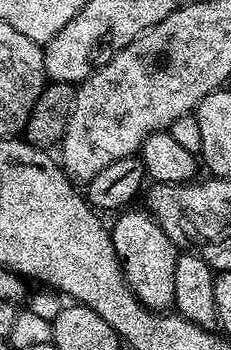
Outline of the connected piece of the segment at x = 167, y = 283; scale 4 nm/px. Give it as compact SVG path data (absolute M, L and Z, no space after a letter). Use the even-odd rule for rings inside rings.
M127 208L114 218L110 237L114 240L114 250L122 260L122 270L140 304L145 309L166 311L174 304L176 295L176 259L179 250L164 235L160 223L145 208Z

